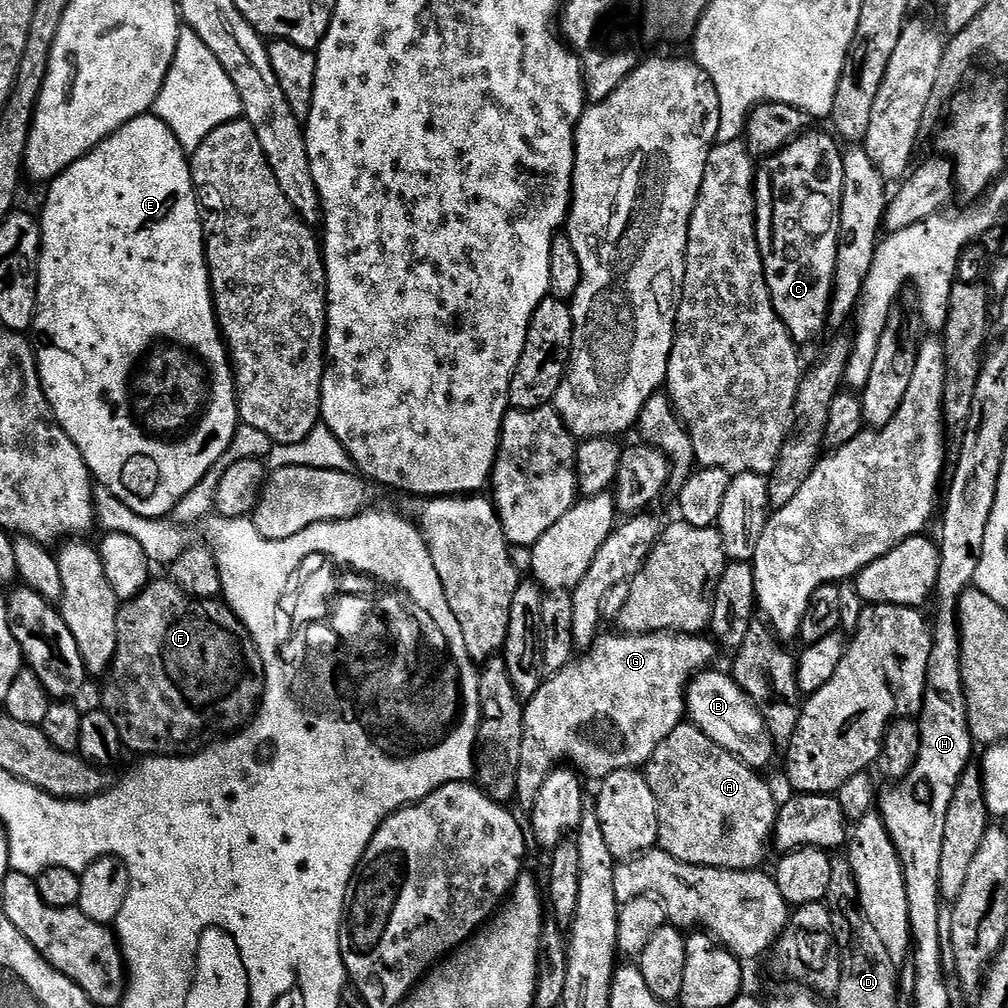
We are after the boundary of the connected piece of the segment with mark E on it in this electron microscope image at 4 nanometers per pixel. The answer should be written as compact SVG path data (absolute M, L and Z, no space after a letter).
M145 114L126 122L112 136L106 137L102 143L92 152L87 152L78 162L74 162L64 171L61 176L47 185L48 197L44 200L44 213L39 213L40 222L40 269L38 270L38 290L36 291L36 318L34 321L34 332L40 335L40 348L35 349L36 366L40 369L40 381L44 387L44 393L48 399L48 404L52 407L52 413L62 426L62 430L72 439L74 446L82 454L89 472L97 481L100 480L105 489L115 494L119 500L126 502L134 514L142 514L151 520L159 520L167 517L175 509L176 505L186 494L197 491L204 484L204 475L226 454L230 442L234 438L238 425L241 423L240 407L236 405L236 376L232 373L232 362L228 355L228 345L224 343L224 338L220 334L220 326L216 322L216 307L212 304L212 283L208 277L208 254L206 251L206 220L202 215L200 201L196 195L196 187L192 185L192 165L189 153L184 151L184 147L174 138L170 126L162 122L154 114Z

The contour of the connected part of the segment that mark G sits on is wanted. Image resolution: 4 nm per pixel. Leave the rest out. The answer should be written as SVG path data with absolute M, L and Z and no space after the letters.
M650 632L647 636L634 636L631 634L615 635L607 636L607 634L601 634L597 636L596 643L587 649L586 654L581 655L584 656L581 660L580 657L573 659L572 663L567 664L561 672L547 677L544 684L538 690L538 694L534 694L526 701L524 705L522 758L518 762L518 786L516 787L516 800L519 803L522 802L525 806L533 805L542 790L542 782L546 782L548 775L555 768L561 767L565 762L575 768L577 773L583 774L585 777L587 777L586 775L593 776L593 781L596 782L623 768L639 769L641 766L647 765L649 758L654 754L654 750L658 750L660 743L685 719L686 689L688 683L692 681L693 676L697 672L705 671L711 665L708 663L715 658L716 652L718 653L717 645L704 634L693 634L691 632Z

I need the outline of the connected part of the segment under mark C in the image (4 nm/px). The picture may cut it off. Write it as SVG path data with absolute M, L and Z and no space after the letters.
M808 130L780 152L761 159L758 164L759 179L768 183L768 188L760 186L756 189L756 241L764 263L764 277L772 295L774 310L800 346L804 346L807 340L814 339L820 331L825 331L828 303L832 300L832 283L836 277L844 152L836 145L837 137L832 136Z

